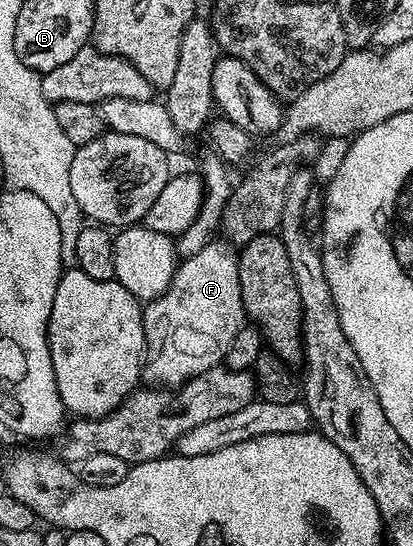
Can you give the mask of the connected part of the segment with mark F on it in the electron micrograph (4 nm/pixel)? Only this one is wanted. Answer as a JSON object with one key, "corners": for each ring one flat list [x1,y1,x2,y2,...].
{"corners":[[215,239,198,255,181,260,172,282,162,295,143,306,144,364,142,377,156,387,179,387,192,377,217,368,223,362,234,335,244,328,246,314,242,303,242,287,238,283,238,253,227,240]]}

